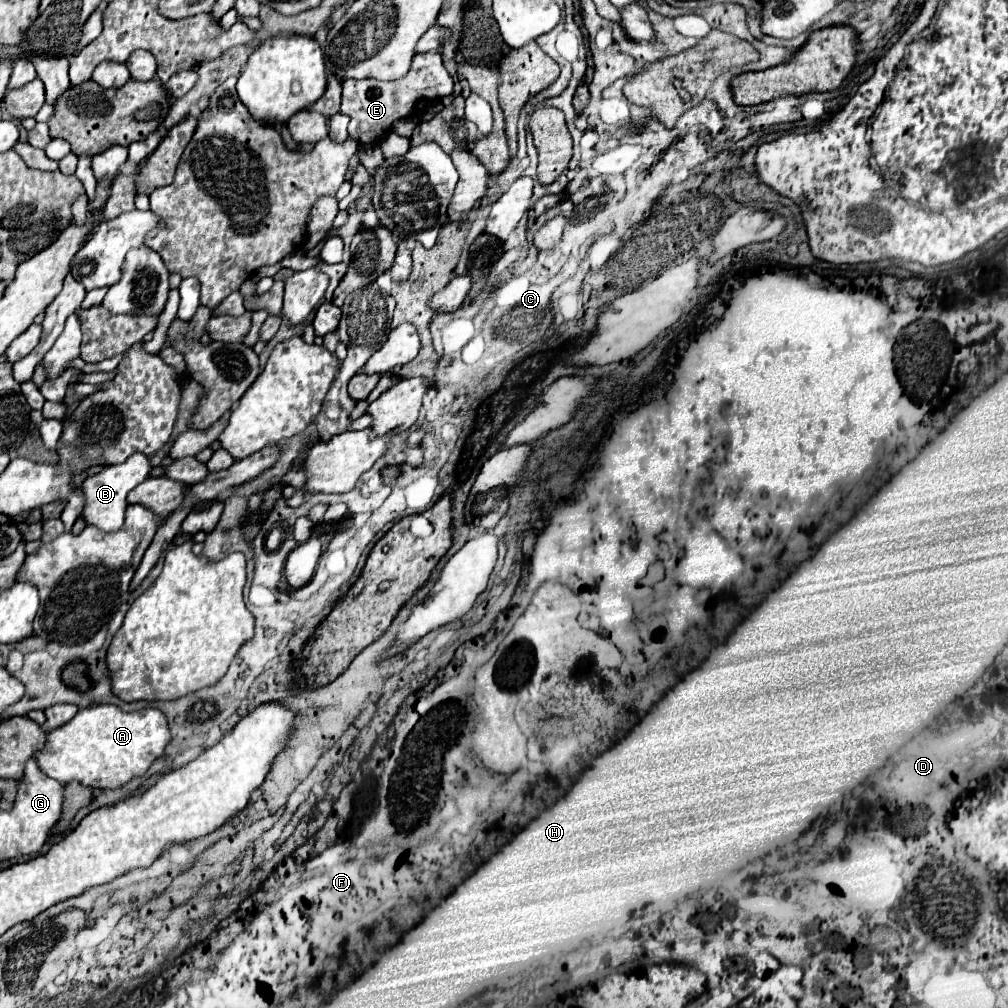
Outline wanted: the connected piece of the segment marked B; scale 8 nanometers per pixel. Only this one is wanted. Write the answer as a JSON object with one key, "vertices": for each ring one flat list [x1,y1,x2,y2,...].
{"vertices":[[133,454,123,464,113,464,113,468,103,468,101,472,89,476,83,484,85,488,85,522,93,524,105,532,117,532,125,522,125,508,129,506,127,494,139,486,151,474,151,460,145,454]]}

